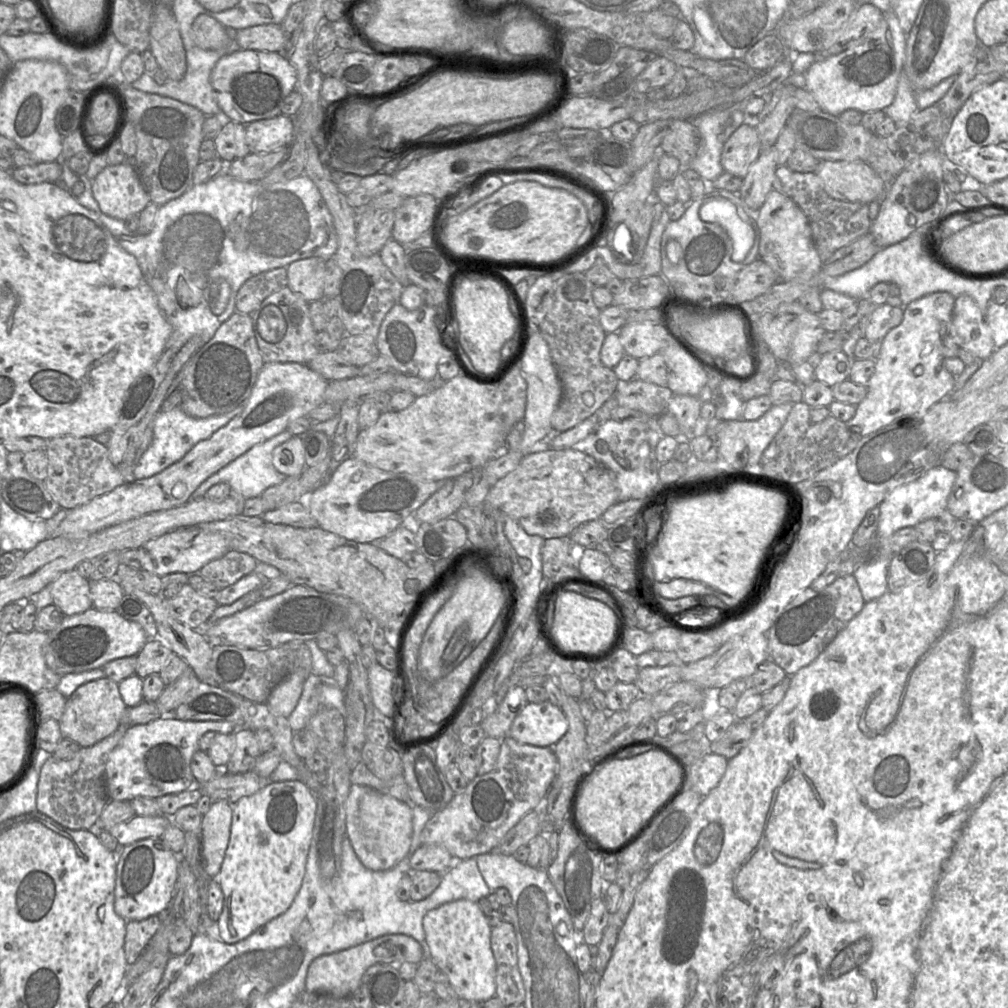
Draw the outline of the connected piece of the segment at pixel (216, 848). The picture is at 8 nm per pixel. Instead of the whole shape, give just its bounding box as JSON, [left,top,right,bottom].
[201,801,235,878]

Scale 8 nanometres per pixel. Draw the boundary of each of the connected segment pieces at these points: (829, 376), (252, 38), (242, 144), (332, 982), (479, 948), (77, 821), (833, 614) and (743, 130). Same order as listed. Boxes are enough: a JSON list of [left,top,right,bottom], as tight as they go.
[[811,350,855,387],[235,24,287,52],[214,120,251,163],[306,934,425,997],[423,899,496,1001],[36,726,127,830],[769,574,864,676],[721,124,761,179]]

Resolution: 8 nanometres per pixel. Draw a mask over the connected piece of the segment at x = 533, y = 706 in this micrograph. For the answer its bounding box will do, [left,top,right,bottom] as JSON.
[509,700,567,748]

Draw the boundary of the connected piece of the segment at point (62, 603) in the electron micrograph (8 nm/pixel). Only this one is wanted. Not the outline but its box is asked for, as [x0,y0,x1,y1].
[51,569,93,616]

